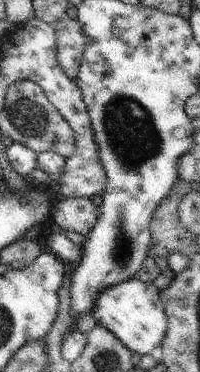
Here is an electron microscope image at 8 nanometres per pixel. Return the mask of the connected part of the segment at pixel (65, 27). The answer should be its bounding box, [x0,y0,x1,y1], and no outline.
[53,17,86,81]

